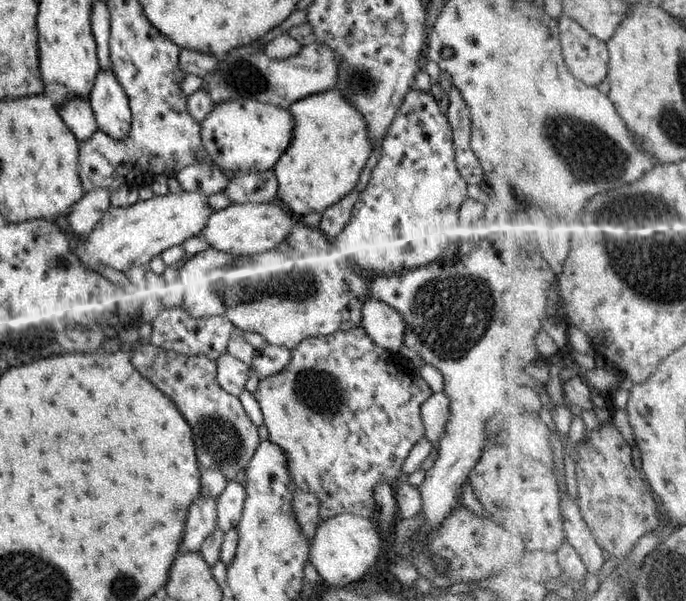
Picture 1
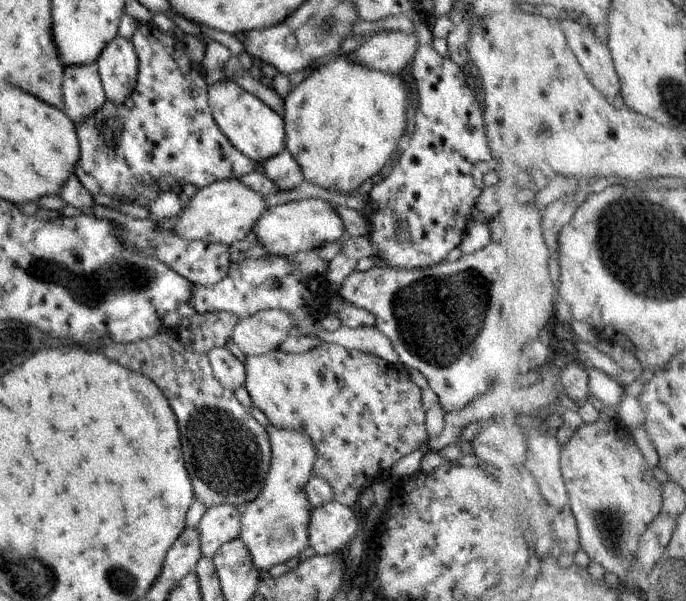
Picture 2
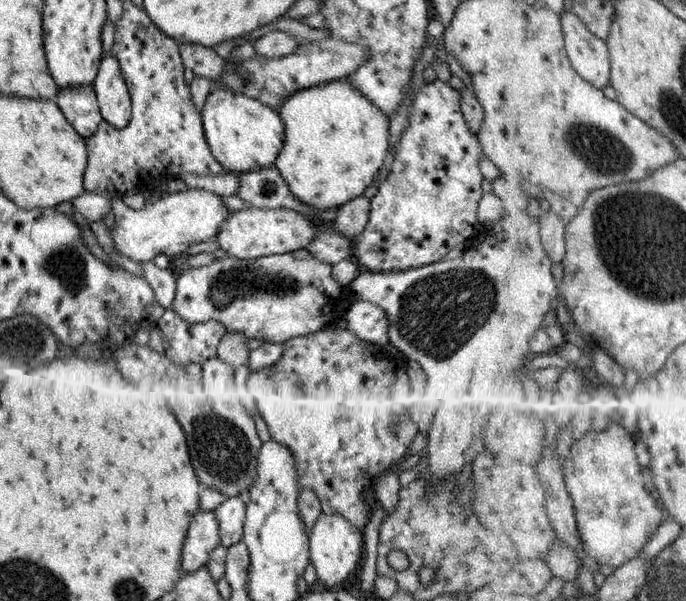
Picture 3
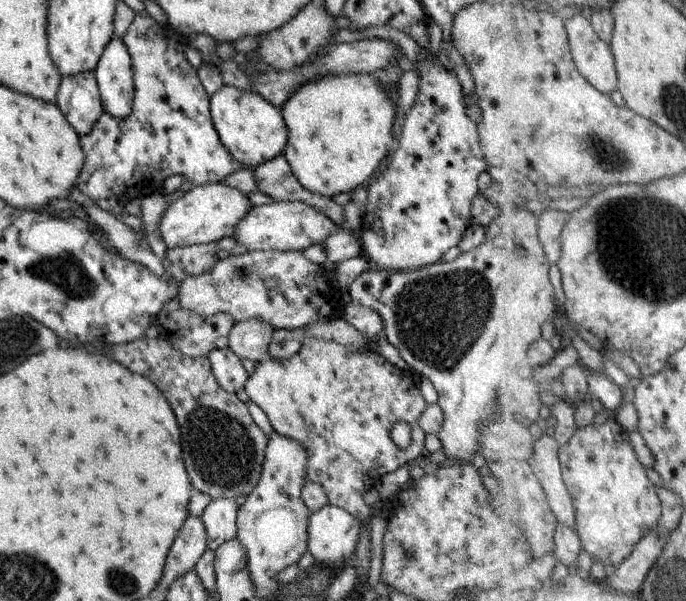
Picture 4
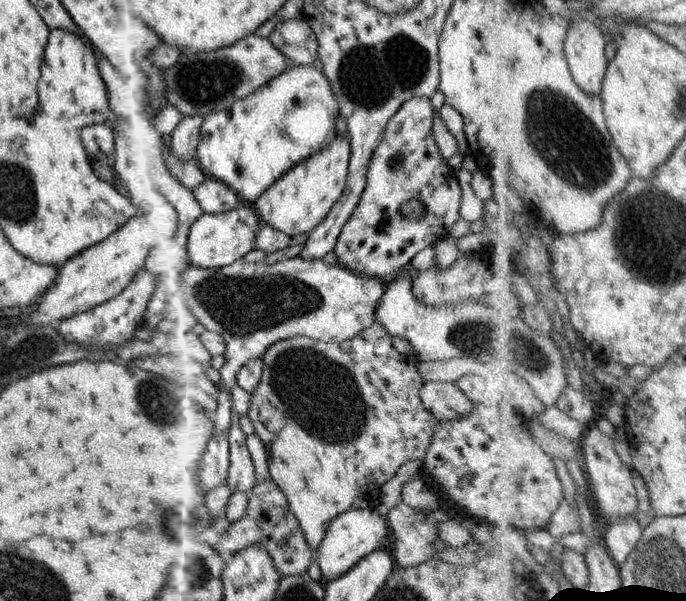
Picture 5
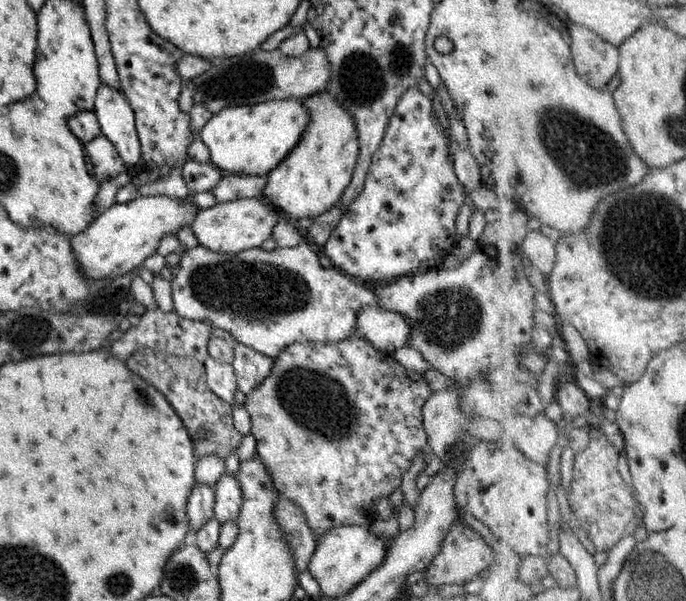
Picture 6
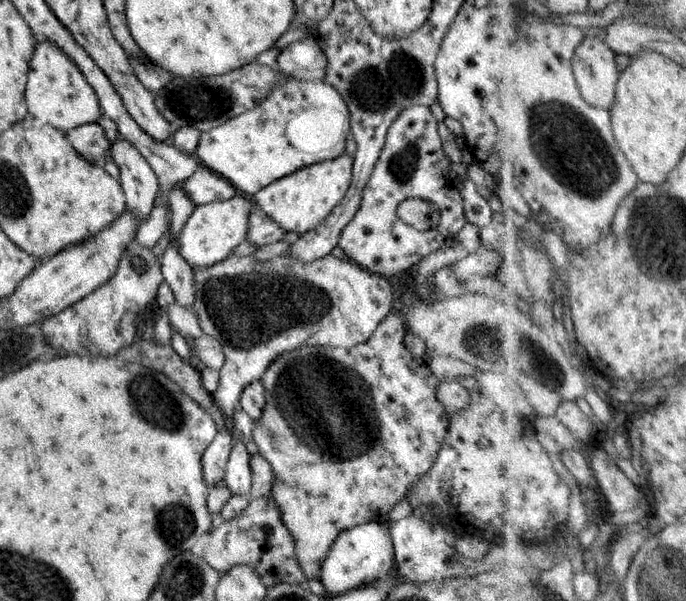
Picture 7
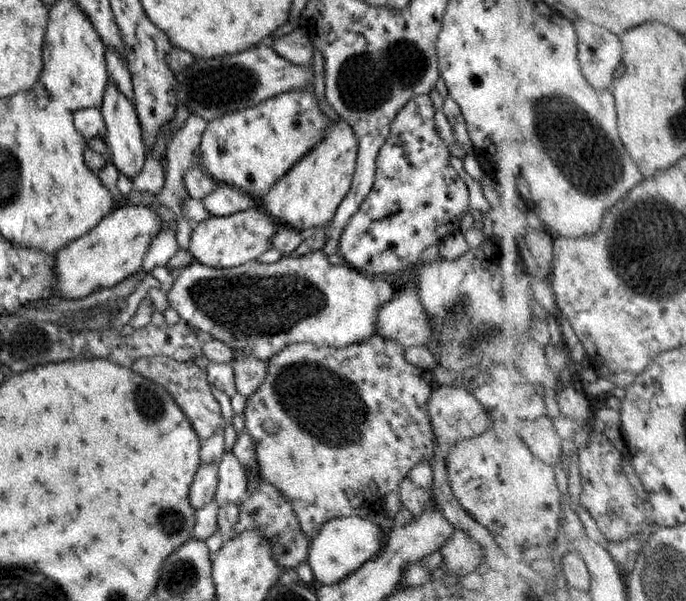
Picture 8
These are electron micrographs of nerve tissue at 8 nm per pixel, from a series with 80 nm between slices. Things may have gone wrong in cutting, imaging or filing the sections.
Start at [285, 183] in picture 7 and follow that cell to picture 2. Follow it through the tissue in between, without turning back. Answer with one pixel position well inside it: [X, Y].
[341, 124]

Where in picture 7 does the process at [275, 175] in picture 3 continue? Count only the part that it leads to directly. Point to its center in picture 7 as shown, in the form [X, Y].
[205, 187]

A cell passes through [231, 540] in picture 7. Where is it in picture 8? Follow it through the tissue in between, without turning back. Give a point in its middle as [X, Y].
[264, 508]

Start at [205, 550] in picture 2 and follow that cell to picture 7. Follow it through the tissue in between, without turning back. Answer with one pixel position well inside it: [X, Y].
[237, 475]

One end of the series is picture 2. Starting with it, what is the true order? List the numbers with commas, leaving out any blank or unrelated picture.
2, 4, 3, 1, 6, 8, 5, 7

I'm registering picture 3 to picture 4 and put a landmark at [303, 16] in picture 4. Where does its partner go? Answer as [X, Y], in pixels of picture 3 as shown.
[291, 13]

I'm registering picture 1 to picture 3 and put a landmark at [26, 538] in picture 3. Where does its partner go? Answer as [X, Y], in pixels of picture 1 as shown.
[24, 529]

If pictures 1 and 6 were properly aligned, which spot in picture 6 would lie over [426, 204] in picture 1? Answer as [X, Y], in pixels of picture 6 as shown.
[424, 205]

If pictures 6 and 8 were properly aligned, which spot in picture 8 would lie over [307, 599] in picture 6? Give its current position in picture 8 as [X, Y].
[302, 585]

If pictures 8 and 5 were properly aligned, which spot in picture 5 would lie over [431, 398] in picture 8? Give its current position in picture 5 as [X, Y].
[420, 390]

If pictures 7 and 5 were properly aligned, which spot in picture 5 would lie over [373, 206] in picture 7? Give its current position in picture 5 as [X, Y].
[366, 207]

